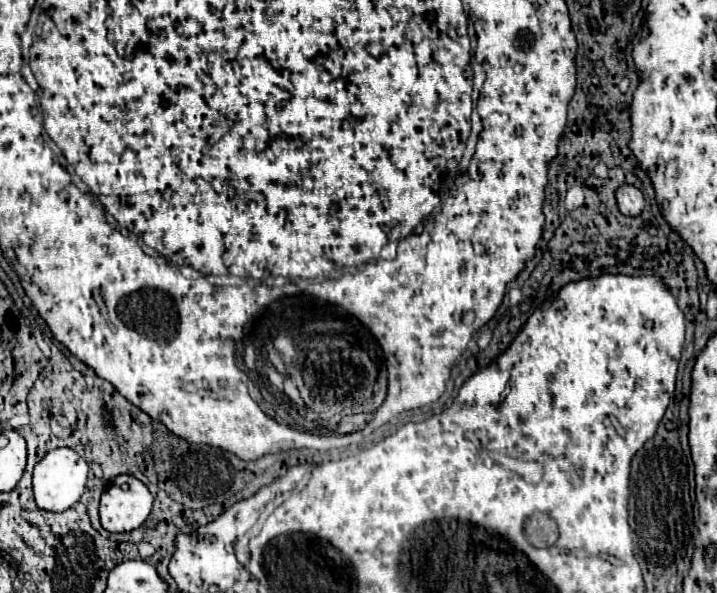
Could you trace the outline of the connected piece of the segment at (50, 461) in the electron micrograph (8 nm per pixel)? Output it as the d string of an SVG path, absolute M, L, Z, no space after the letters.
M69 447L53 449L35 465L35 471L33 471L35 503L39 509L53 511L53 513L61 513L65 509L71 509L75 503L79 503L79 499L85 491L85 483L87 483L85 459Z

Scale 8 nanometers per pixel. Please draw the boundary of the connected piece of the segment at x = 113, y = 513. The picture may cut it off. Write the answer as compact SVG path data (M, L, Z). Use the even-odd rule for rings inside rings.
M119 475L101 495L101 525L109 533L135 531L149 517L151 509L153 497L149 489L133 475ZM121 483L127 483L129 491L123 491Z

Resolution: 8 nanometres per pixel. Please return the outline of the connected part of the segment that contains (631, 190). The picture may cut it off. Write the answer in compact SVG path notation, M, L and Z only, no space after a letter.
M621 185L615 193L617 197L617 205L619 205L619 211L623 215L639 215L645 207L645 199L643 199L643 193L633 187L633 185Z

